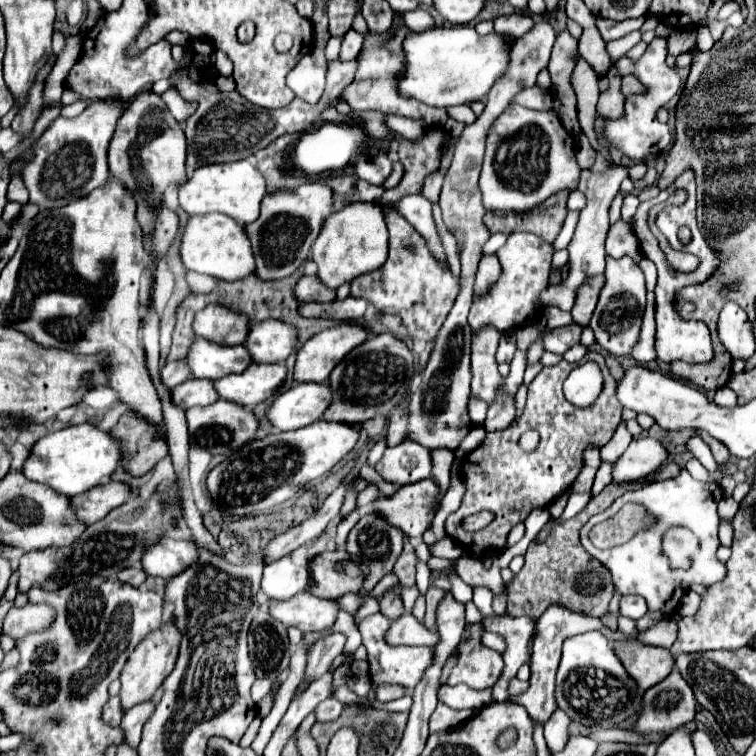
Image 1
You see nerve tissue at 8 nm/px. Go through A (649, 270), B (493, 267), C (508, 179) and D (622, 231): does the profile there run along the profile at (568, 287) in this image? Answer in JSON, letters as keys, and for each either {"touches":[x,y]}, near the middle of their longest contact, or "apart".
{"A":"apart","B":"apart","C":{"touches":[578,179]},"D":{"touches":[605,239]}}

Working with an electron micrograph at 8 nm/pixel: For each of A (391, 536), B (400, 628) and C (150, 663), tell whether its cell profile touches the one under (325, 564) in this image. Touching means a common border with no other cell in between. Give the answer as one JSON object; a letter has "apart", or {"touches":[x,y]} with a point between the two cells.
{"A":{"touches":[363,580]},"B":"apart","C":"apart"}

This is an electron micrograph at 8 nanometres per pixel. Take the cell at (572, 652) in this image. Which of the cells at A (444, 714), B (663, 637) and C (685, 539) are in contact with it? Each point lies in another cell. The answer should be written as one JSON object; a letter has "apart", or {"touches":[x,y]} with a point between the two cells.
{"A":"apart","B":"apart","C":"apart"}

